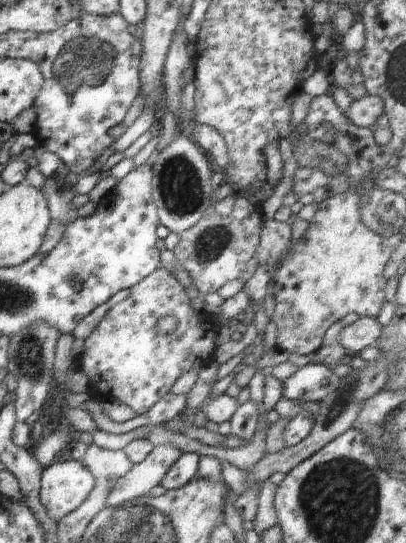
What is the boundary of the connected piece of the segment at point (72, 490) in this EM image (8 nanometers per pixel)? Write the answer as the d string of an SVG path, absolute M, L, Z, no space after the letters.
M76 460L54 462L41 473L39 502L54 521L61 520L84 503L94 480L90 470Z

